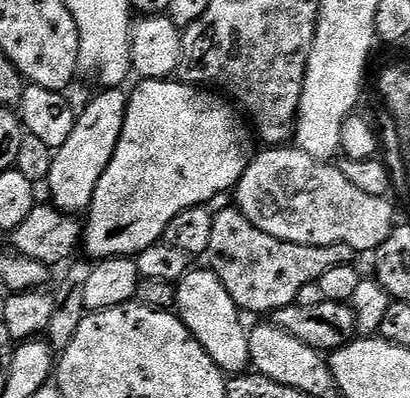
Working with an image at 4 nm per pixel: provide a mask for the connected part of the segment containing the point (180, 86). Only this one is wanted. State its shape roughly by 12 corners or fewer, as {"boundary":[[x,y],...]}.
{"boundary":[[141,80],[83,252],[133,258],[236,189],[255,136],[224,95]]}

